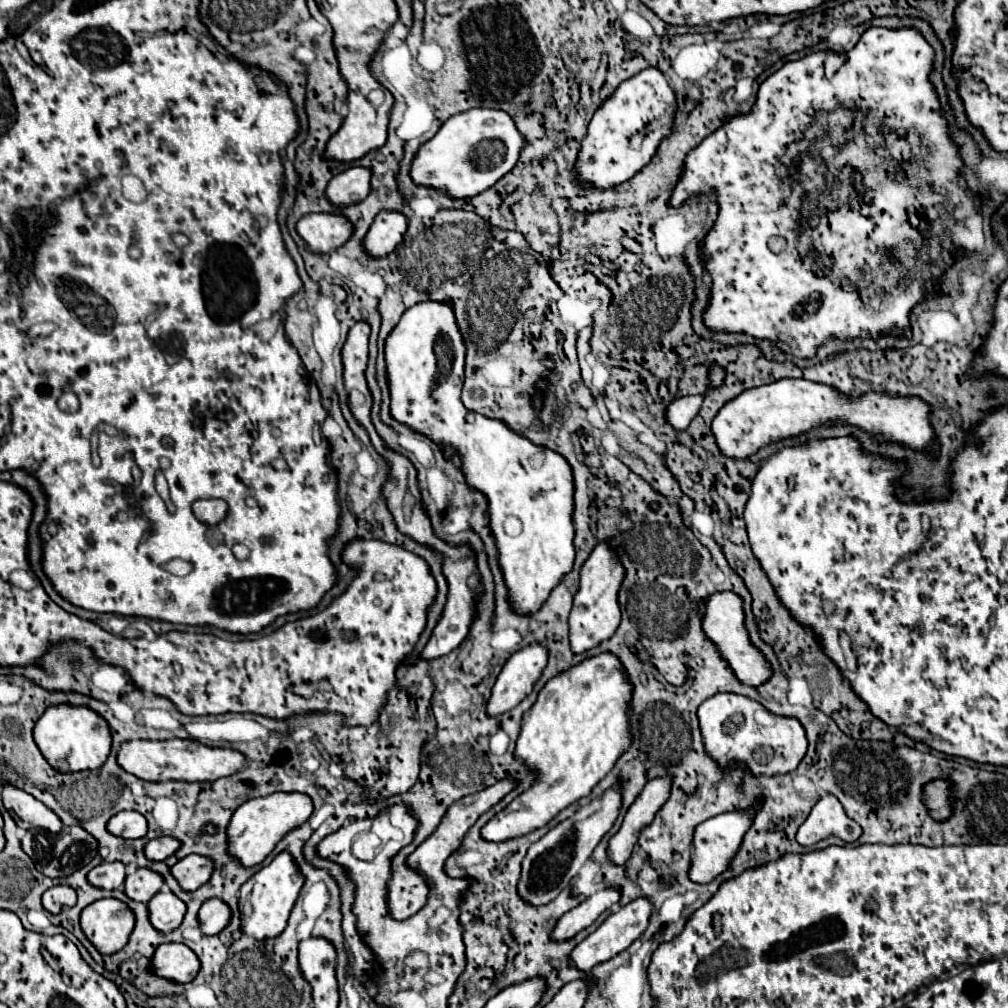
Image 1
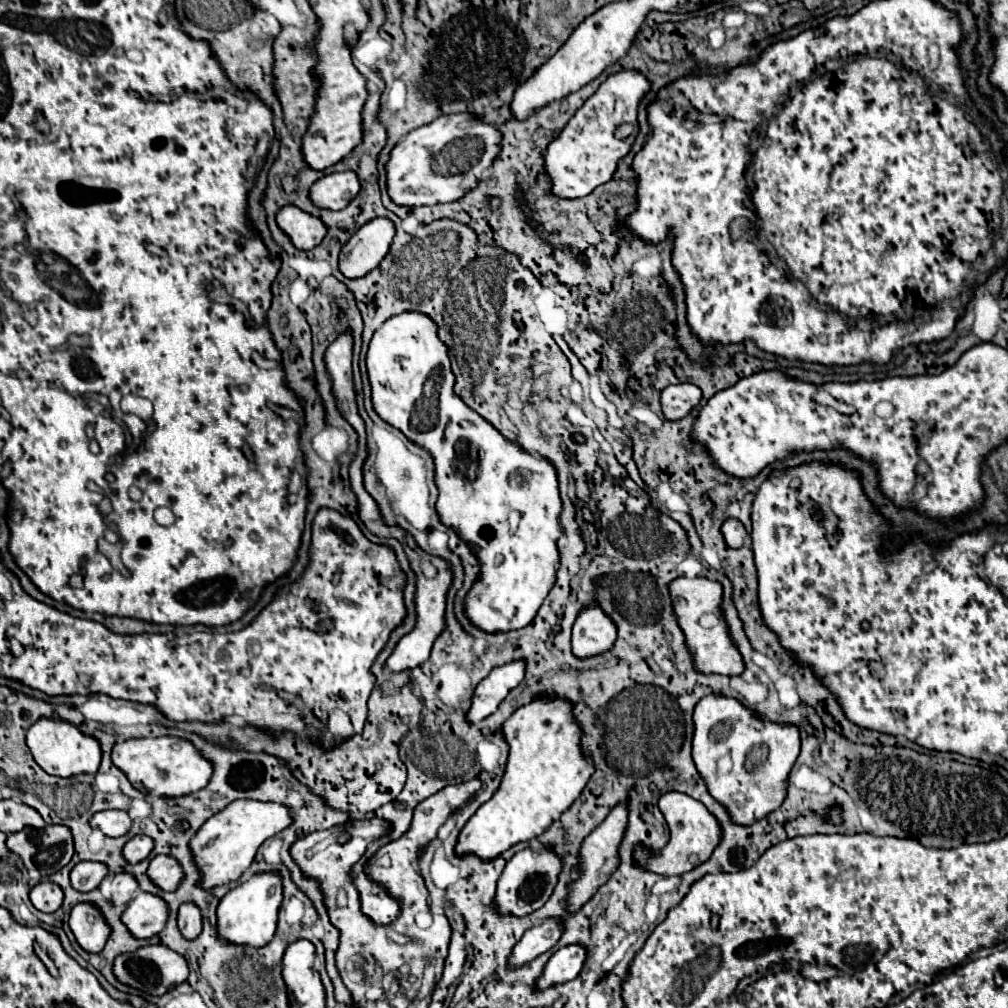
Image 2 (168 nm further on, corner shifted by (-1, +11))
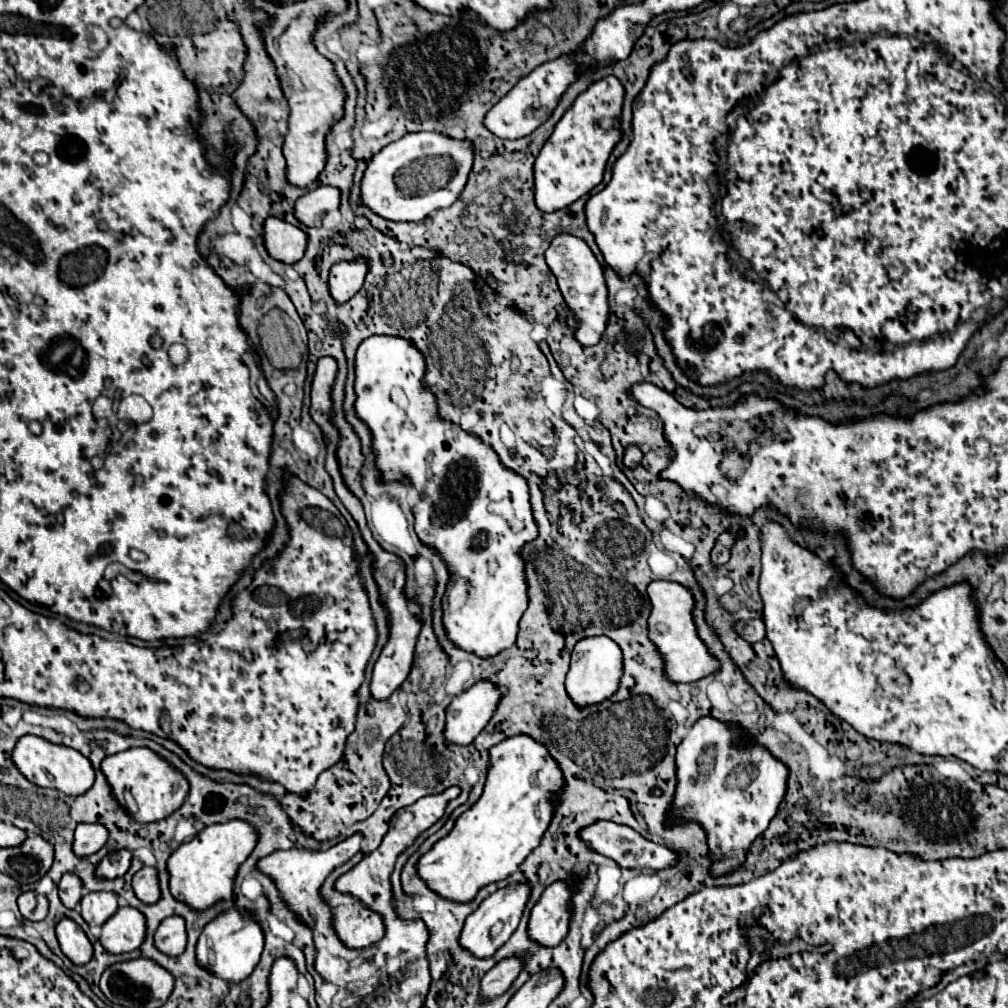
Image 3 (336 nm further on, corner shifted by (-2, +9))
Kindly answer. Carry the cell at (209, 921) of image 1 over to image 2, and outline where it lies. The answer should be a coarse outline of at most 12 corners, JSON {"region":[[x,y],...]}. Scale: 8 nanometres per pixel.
{"region":[[194,904],[178,908],[178,930],[186,940],[202,932],[202,916]]}

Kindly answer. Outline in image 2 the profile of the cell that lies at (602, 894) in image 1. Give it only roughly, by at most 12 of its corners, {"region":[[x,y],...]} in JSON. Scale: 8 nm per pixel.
{"region":[[556,918],[524,932],[508,958],[512,968],[548,952],[562,934]]}

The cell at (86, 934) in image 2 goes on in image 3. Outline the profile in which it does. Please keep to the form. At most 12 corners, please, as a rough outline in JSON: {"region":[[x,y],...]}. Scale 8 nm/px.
{"region":[[75,920],[57,924],[63,954],[75,964],[93,958],[93,944]]}

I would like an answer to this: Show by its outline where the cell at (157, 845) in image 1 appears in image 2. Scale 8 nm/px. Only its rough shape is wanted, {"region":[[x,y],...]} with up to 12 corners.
{"region":[[140,834],[122,848],[122,858],[138,864],[154,848],[152,838]]}

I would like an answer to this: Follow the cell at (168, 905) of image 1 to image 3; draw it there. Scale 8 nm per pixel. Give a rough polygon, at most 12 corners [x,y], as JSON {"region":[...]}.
{"region":[[121,906],[105,924],[101,944],[111,954],[143,944],[145,914]]}

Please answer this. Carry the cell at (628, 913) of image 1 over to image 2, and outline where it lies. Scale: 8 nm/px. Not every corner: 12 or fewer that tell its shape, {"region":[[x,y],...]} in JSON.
{"region":[[582,946],[560,948],[546,962],[536,990],[574,980],[586,960]]}

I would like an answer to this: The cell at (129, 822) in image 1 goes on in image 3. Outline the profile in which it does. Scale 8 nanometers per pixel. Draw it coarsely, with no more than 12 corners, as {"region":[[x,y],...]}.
{"region":[[79,824],[73,852],[77,856],[95,854],[107,844],[107,828]]}

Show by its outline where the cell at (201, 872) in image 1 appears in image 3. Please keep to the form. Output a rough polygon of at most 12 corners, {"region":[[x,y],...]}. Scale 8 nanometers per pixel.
{"region":[[153,866],[133,876],[135,894],[155,904],[161,898],[159,876]]}

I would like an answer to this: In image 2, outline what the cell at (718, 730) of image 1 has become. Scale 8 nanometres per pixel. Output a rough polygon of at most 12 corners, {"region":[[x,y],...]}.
{"region":[[696,704],[692,760],[730,820],[780,808],[798,728]]}

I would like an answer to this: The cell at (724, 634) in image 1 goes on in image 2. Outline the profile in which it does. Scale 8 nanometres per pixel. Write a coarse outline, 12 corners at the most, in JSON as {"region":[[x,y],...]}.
{"region":[[680,576],[668,584],[694,668],[742,674],[720,610],[722,586]]}

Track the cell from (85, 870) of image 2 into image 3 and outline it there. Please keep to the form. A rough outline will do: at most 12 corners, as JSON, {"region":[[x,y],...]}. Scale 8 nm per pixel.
{"region":[[67,872],[59,880],[59,896],[67,908],[81,902],[83,880]]}

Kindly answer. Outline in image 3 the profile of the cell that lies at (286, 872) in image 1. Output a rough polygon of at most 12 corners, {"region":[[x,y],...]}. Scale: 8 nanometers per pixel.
{"region":[[229,908],[203,928],[197,962],[227,982],[259,964],[265,932]]}

